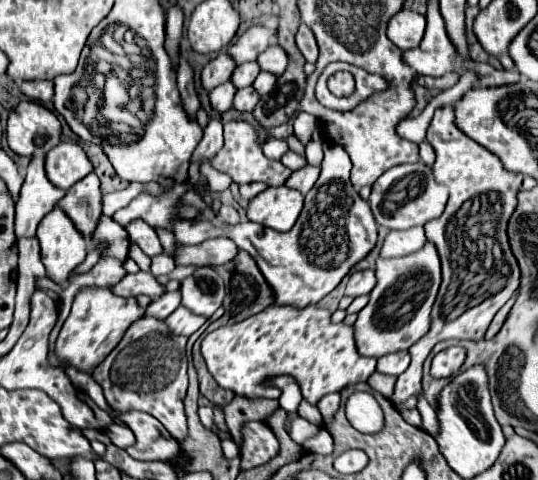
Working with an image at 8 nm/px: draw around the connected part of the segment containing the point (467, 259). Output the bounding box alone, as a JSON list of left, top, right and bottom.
[392,106,522,438]

